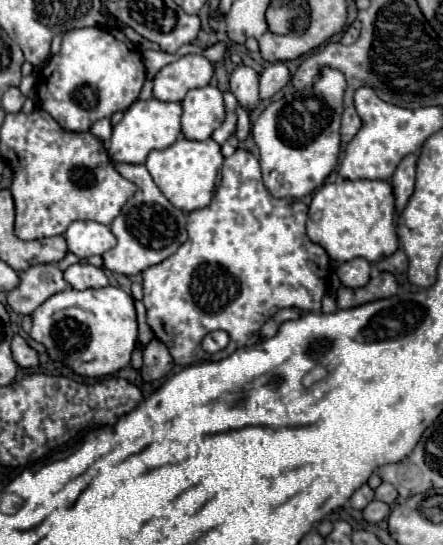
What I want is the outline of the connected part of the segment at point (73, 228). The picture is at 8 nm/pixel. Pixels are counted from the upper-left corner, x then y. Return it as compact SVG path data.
M92 220L72 222L64 238L68 242L68 250L74 252L78 258L104 254L116 244L116 238L110 232L110 228L100 222L92 222Z

